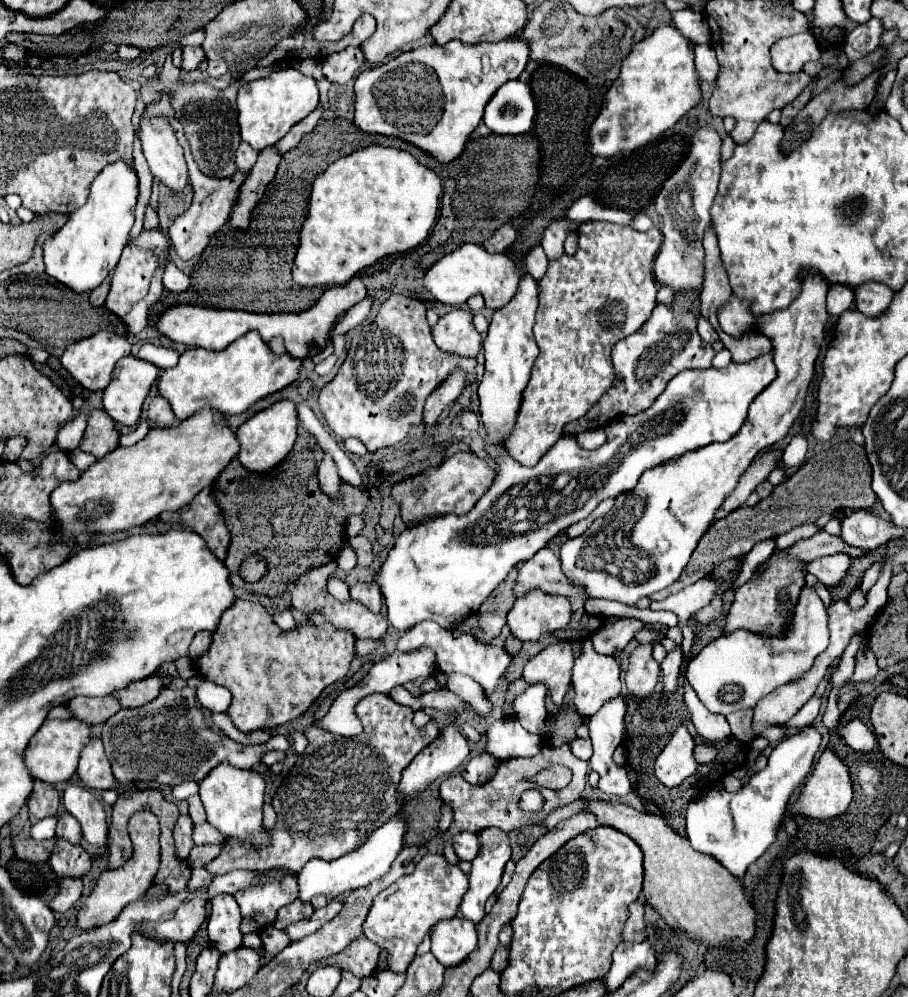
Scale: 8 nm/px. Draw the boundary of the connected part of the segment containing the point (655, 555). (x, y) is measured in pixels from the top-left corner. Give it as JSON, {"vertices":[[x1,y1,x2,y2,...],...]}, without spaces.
{"vertices":[[805,278,799,298,779,312,753,316,749,304,741,302,737,296,719,310,719,324,727,334,741,336,749,330,749,324,757,324,761,334,773,340,777,378,753,400,749,416,737,436,727,442,707,444,705,448,697,448,677,460,651,468,641,476,633,492,623,492,615,498,615,508,607,516,597,518,585,534,563,544,563,572,575,584,585,586,591,598,637,604,643,596,667,588,681,576,701,536,715,524,717,508,721,508,733,492,733,486,737,486,753,458,783,440,799,416,825,338,823,330,829,318,825,296,825,280]]}

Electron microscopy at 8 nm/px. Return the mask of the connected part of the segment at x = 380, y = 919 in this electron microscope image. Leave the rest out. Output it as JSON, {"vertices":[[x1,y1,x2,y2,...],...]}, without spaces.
{"vertices":[[425,854,409,876,403,876,387,890,383,890,373,900,363,931,379,948,387,950,387,970,403,972,411,964,417,946,423,942,431,926,457,914,461,896,465,892,467,874,459,866,451,866,441,854]]}

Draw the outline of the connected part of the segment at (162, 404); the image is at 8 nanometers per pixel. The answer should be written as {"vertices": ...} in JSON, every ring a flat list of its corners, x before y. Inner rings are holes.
{"vertices":[[155,396,147,408,147,420,151,422,157,422,161,426,173,426,175,424,175,414,171,412,171,406,161,398,161,396]]}

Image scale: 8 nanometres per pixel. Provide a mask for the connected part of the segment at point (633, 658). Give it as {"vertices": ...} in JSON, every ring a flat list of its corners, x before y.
{"vertices":[[653,644,637,646,629,656,629,670,625,676,625,684,631,696,647,698,651,696,651,692,659,682,661,668,659,668,659,662,653,660,651,648]]}

